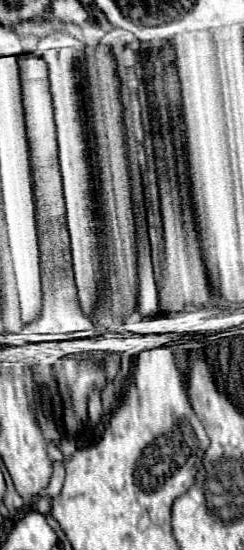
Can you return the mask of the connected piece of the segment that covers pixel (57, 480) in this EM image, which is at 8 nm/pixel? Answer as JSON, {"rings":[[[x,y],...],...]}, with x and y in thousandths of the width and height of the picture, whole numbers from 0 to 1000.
{"rings":[[[225,840],[217,844],[217,865],[209,865],[209,876],[193,884],[193,895],[209,902],[234,902],[234,895],[250,895],[250,884],[258,884],[258,844],[266,840]]]}

